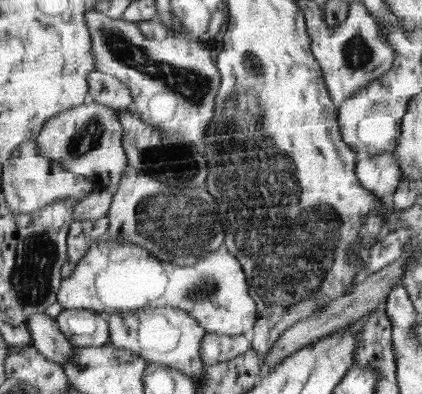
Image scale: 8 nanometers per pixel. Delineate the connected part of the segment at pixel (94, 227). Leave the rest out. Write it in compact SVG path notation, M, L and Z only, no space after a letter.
M110 216L100 220L74 222L68 236L68 259L62 268L62 278L71 278L79 261L89 252L93 244L109 231Z

